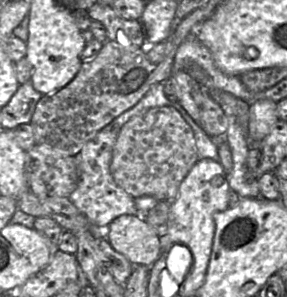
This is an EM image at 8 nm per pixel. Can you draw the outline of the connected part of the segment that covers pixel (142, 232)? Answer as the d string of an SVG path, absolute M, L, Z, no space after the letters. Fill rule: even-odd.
M121 215L109 224L110 244L132 264L153 265L161 254L159 239L145 219L135 215Z

